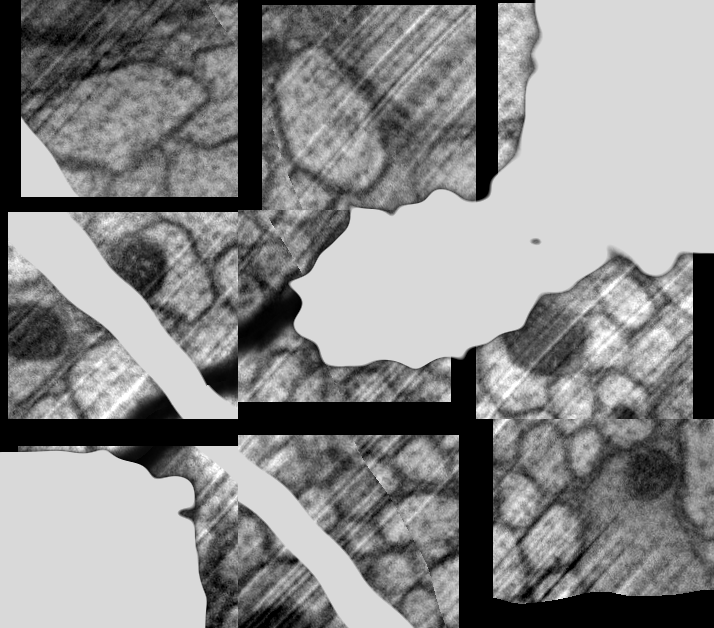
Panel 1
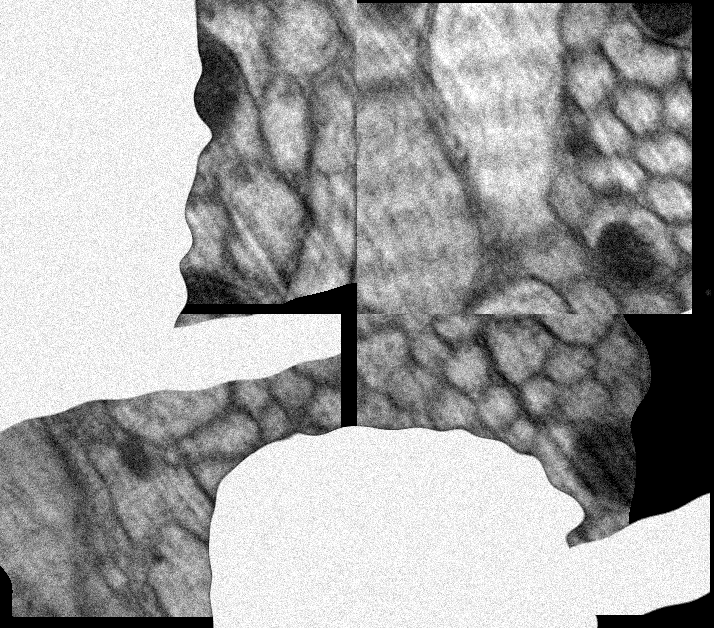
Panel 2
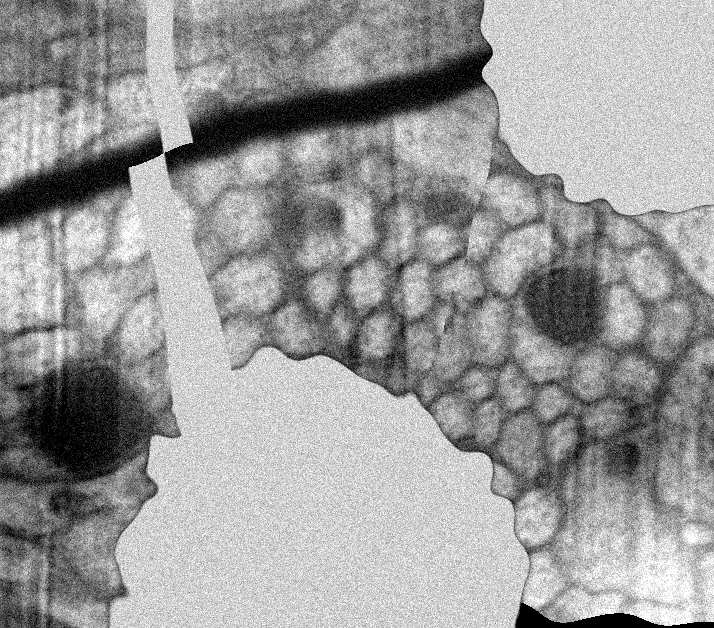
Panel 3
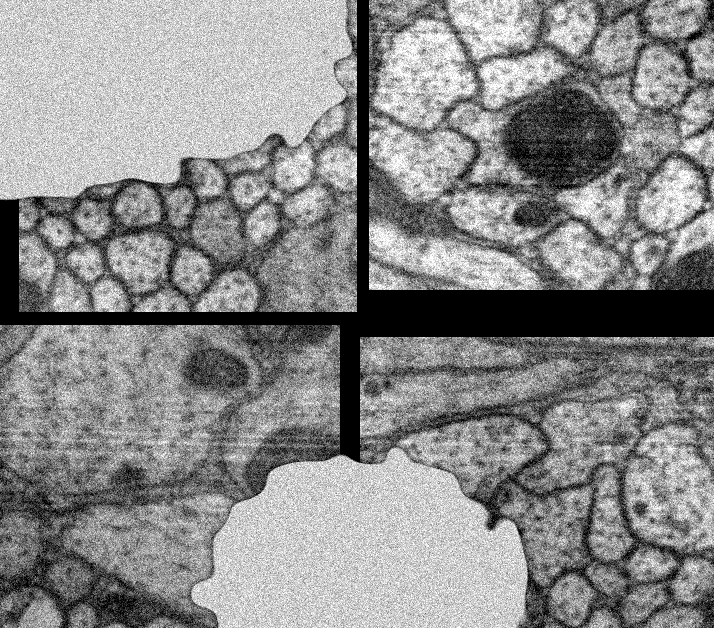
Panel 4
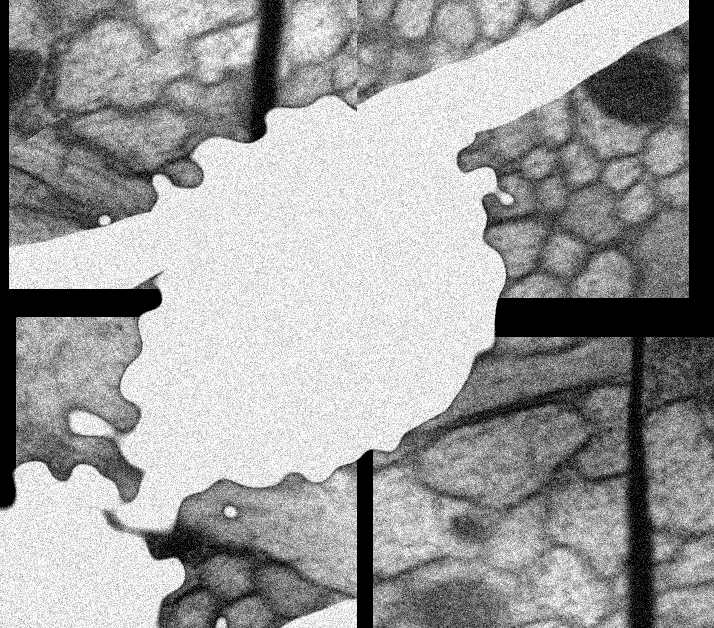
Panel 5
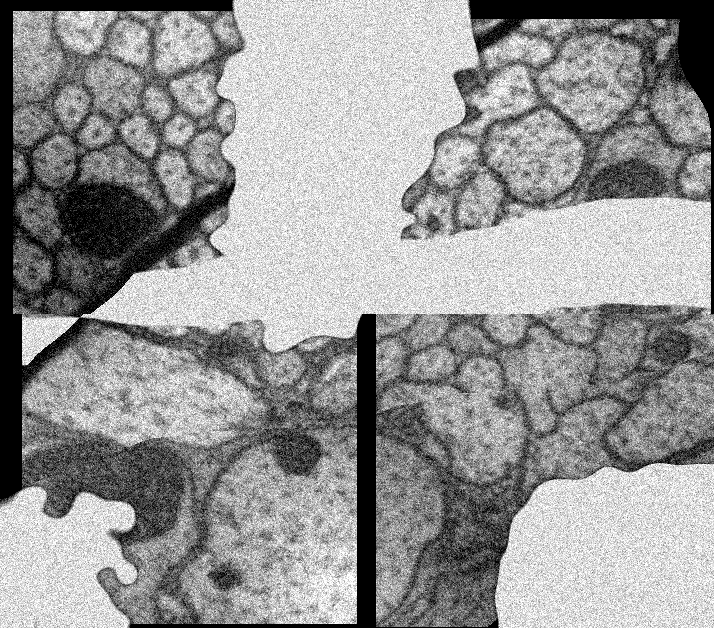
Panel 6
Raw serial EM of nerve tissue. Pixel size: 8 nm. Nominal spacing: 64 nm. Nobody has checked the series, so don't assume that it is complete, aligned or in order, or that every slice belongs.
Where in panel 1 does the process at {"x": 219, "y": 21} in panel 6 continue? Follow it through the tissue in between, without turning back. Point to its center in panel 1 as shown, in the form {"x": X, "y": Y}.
{"x": 392, "y": 572}

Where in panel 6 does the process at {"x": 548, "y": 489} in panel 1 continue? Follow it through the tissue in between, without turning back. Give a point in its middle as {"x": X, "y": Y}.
{"x": 115, "y": 87}

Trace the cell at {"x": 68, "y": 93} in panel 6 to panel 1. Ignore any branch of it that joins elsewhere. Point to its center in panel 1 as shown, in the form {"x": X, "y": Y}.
{"x": 584, "y": 451}

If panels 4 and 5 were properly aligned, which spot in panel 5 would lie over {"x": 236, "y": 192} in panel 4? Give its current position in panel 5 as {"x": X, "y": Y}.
{"x": 604, "y": 179}

